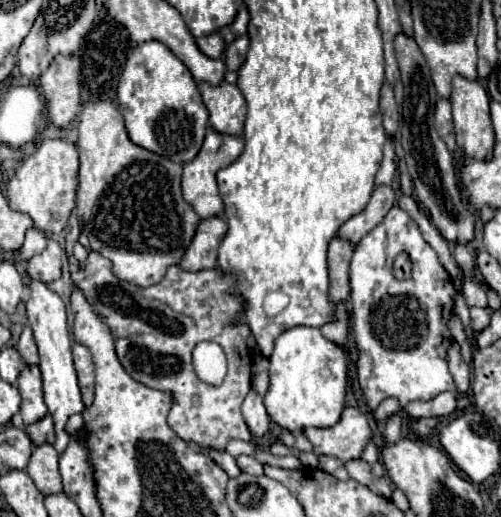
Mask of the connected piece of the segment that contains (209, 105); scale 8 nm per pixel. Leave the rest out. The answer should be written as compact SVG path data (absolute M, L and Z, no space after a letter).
M200 81L198 91L202 93L202 101L210 113L210 127L218 133L240 137L246 117L246 101L240 89L226 81L220 81L218 85Z

